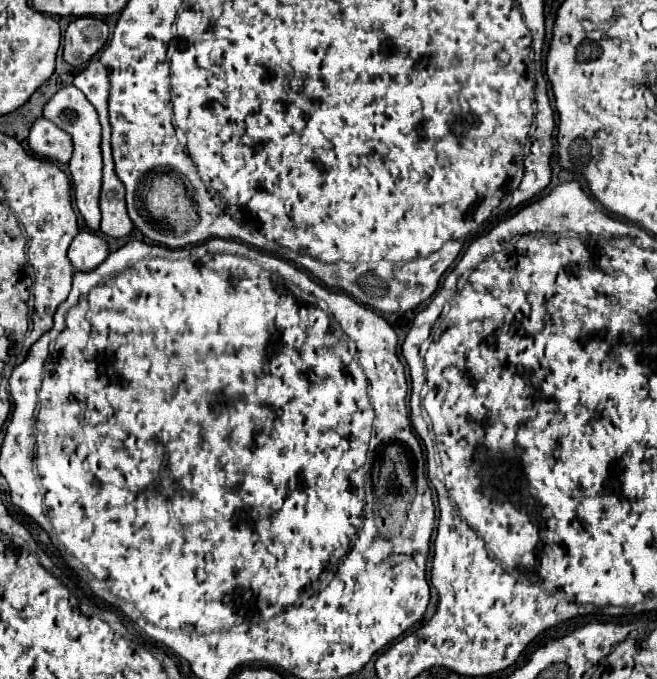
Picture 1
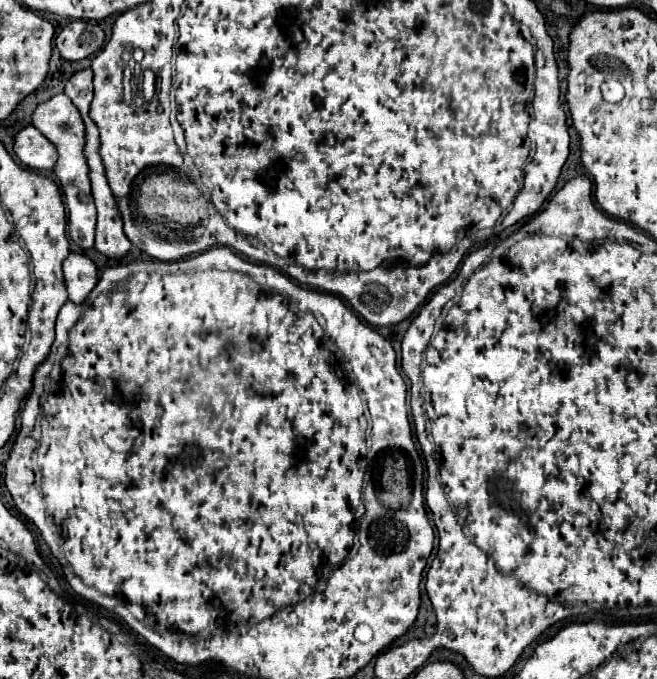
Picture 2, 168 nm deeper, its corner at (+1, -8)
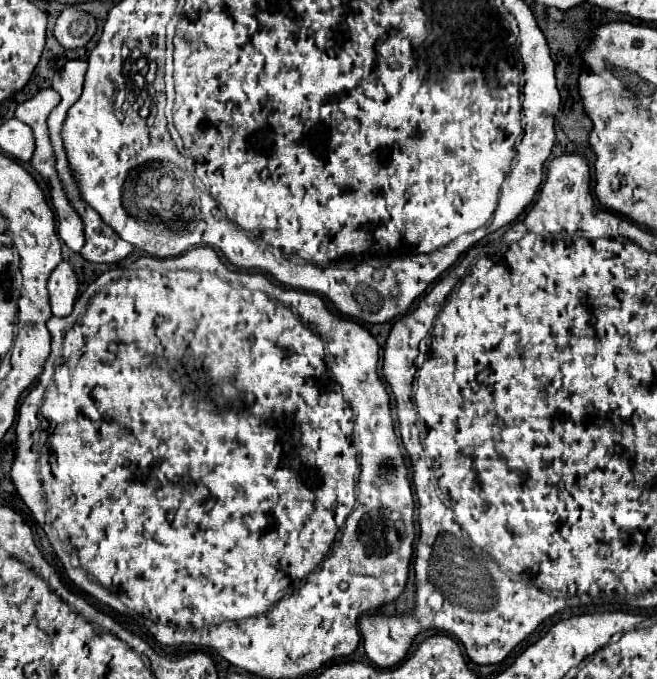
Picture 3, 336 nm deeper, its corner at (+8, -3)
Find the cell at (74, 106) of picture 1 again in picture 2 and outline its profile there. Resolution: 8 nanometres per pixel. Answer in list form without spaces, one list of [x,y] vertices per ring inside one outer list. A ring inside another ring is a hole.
[[[56,94],[50,100],[38,104],[38,108],[34,110],[34,116],[32,116],[32,124],[58,150],[58,162],[56,162],[54,174],[58,176],[58,180],[62,184],[62,192],[66,196],[70,238],[82,248],[92,248],[94,246],[94,226],[96,226],[96,206],[94,206],[94,200],[92,200],[90,178],[88,178],[90,168],[88,168],[88,162],[86,162],[86,156],[84,156],[86,126],[82,122],[82,116],[66,94]]]

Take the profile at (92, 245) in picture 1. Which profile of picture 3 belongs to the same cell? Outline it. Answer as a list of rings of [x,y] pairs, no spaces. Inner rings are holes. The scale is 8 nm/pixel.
[[[67,261],[59,263],[59,267],[51,273],[47,281],[47,291],[49,291],[51,313],[55,317],[69,315],[77,295],[77,277]]]

